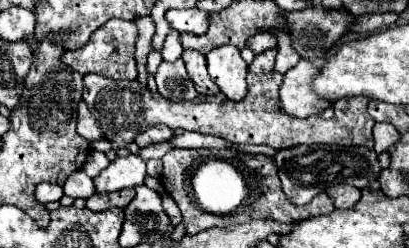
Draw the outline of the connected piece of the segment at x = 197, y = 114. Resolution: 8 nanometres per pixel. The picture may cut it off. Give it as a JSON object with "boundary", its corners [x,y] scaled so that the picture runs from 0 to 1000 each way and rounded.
{"boundary":[[[658,290],[643,306],[628,298],[604,298],[604,339],[609,339],[609,379],[599,387],[594,411],[565,411],[545,379],[531,387],[482,387],[467,411],[418,411],[403,403],[394,379],[374,379],[364,355],[350,355],[335,323],[271,323],[252,315],[237,298],[213,298],[208,315],[208,355],[203,355],[203,403],[213,411],[213,435],[222,460],[232,460],[232,484],[242,492],[242,516],[252,524],[252,556],[276,581],[276,605],[306,597],[330,565],[330,548],[369,508],[403,500],[418,524],[462,524],[462,532],[487,532],[487,540],[516,540],[550,556],[555,573],[570,581],[653,581],[667,597],[716,597],[731,581],[829,581],[829,589],[897,589],[912,597],[912,476],[897,452],[897,411],[902,395],[868,387],[868,395],[834,395],[819,411],[819,476],[795,484],[785,468],[756,468],[756,476],[711,476],[692,444],[682,444],[682,347],[692,331],[692,298],[682,290]]]}

